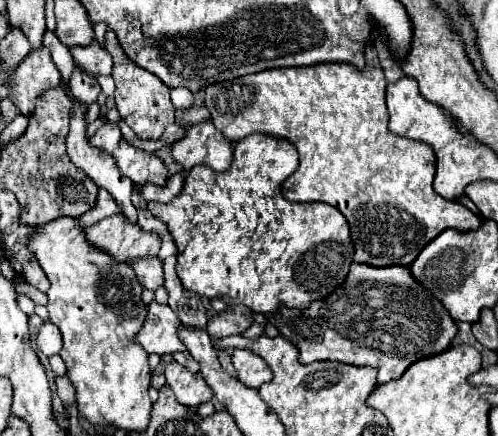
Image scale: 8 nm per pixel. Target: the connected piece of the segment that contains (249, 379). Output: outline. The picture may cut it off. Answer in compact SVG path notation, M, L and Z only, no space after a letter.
M235 349L233 351L233 367L237 371L237 379L251 387L251 389L259 389L263 383L271 381L273 379L273 373L271 369L267 367L267 363L257 357L255 353L249 353L247 349Z

